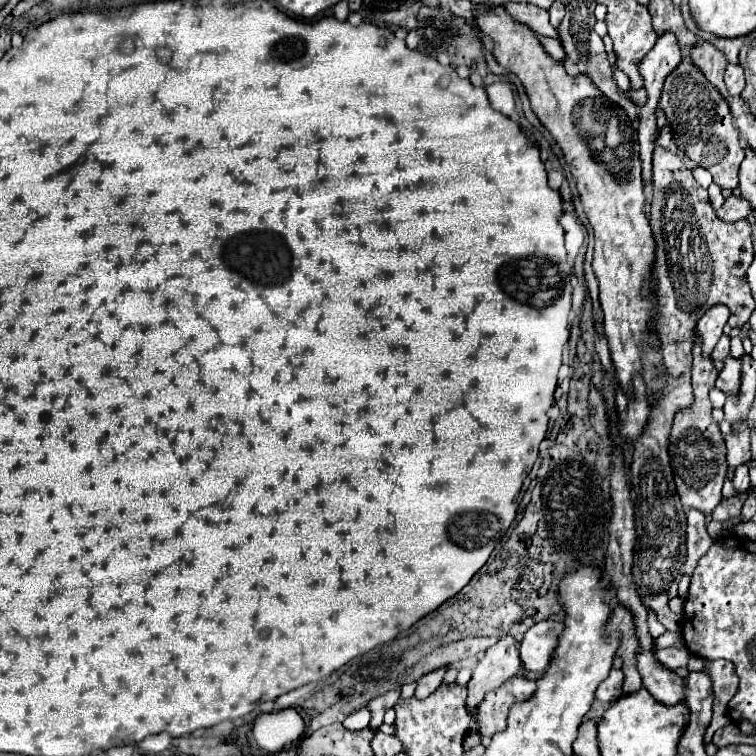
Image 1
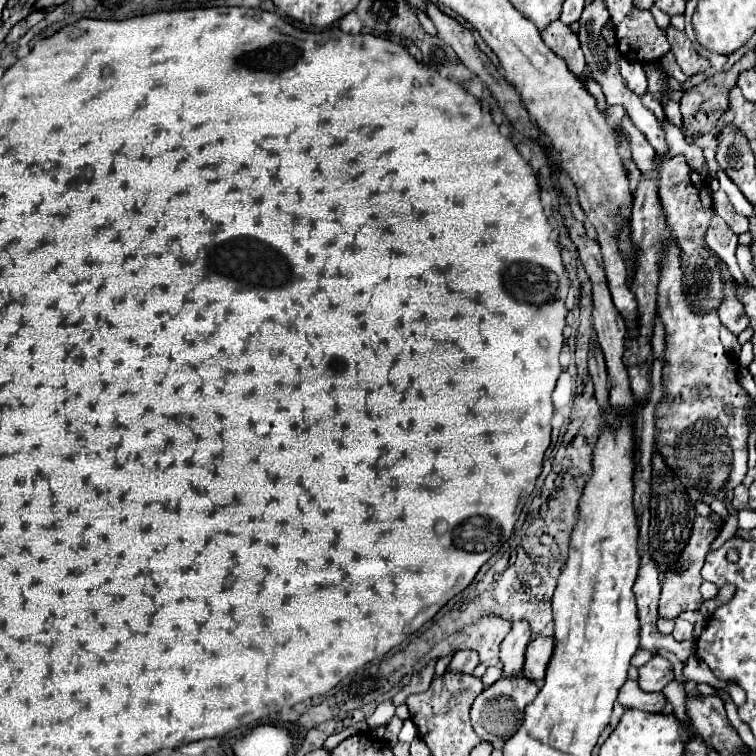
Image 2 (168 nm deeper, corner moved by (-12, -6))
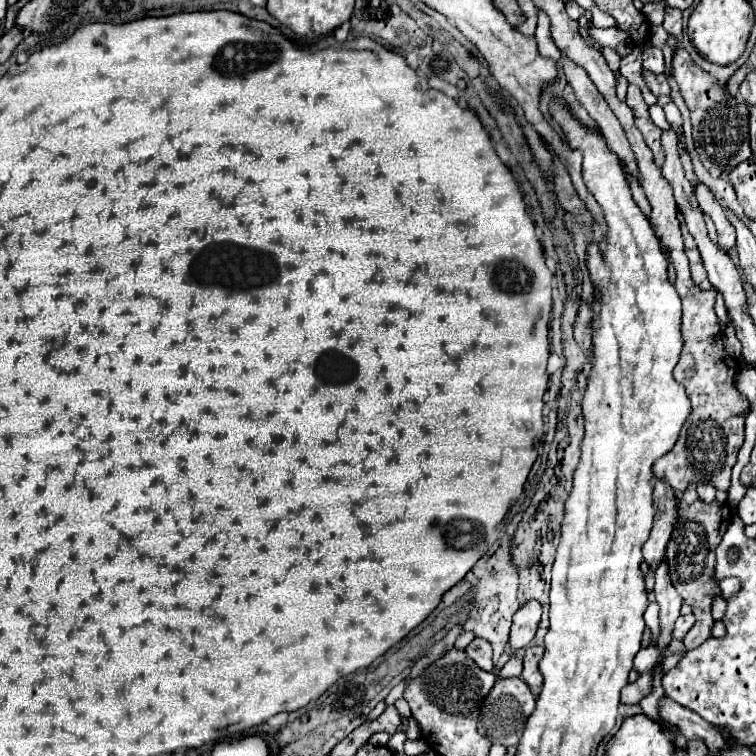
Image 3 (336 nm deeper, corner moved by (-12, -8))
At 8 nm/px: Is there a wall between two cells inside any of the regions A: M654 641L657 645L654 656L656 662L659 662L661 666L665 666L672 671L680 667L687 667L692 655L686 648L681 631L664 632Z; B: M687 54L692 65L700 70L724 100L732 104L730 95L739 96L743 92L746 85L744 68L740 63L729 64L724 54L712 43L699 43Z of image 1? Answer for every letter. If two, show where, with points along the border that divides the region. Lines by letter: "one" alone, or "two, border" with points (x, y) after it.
A: two, border (685, 648), (667, 646), (657, 649)
B: two, border (728, 62), (724, 70), (723, 81), (730, 94)

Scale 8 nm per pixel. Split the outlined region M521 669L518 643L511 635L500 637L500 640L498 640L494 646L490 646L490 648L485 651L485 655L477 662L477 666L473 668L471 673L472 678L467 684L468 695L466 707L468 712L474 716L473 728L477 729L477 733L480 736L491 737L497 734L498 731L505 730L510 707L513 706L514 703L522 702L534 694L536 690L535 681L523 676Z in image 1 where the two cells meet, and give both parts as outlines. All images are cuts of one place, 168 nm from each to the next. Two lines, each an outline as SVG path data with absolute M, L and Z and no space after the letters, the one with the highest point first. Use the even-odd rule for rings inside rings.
M504 635L500 637L500 640L490 646L485 651L485 655L480 661L477 662L477 666L473 668L471 673L471 680L467 684L467 710L471 715L476 715L477 703L484 698L484 695L488 691L496 690L497 687L502 686L502 683L512 678L515 674L521 672L521 660L519 656L519 647L516 640L511 635Z
M522 672L515 674L496 690L488 691L477 703L473 728L477 729L480 736L486 737L505 730L510 707L531 697L535 690L534 680L523 676Z

